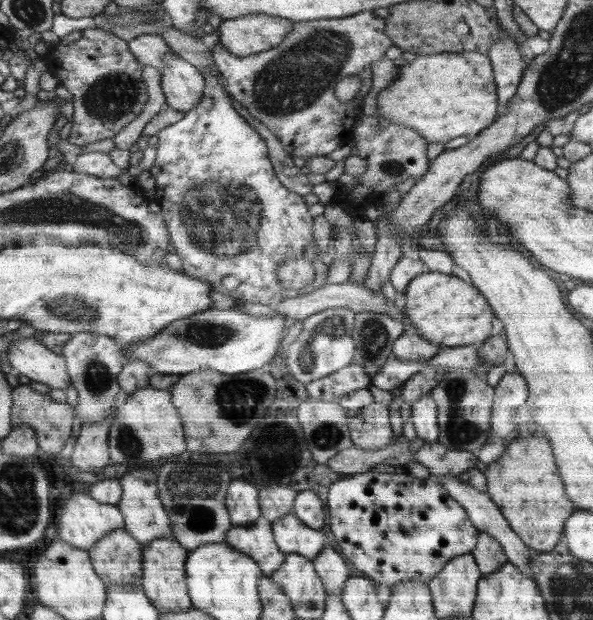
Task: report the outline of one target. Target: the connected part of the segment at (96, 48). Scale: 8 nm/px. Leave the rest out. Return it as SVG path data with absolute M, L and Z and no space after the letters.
M99 28L86 29L83 37L72 44L55 44L52 72L59 84L73 94L73 125L68 136L70 144L86 147L92 142L114 138L143 112L149 100L148 86L142 68L129 49L129 43L118 35Z

